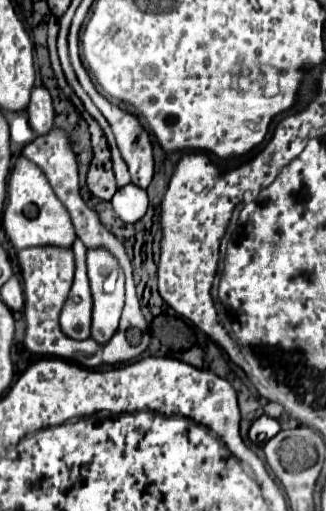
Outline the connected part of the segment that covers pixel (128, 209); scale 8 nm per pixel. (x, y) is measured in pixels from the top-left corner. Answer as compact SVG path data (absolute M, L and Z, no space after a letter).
M129 183L121 189L117 189L117 193L111 199L115 213L125 221L125 223L135 223L139 221L147 207L149 207L149 199L147 199L147 191Z

